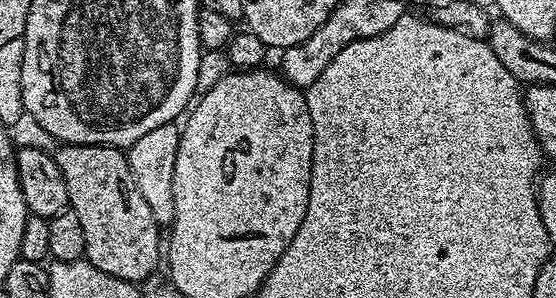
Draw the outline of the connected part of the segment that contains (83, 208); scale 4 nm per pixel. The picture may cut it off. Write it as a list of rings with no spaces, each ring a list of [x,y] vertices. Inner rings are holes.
[[[59,144],[57,148],[54,158],[68,187],[69,208],[79,217],[80,227],[84,227],[85,260],[100,267],[100,271],[108,275],[116,275],[116,279],[143,282],[157,270],[154,268],[158,265],[160,226],[156,223],[156,219],[152,219],[152,211],[149,210],[144,195],[140,195],[140,187],[136,187],[136,179],[132,179],[132,171],[128,167],[125,152],[112,145]]]

